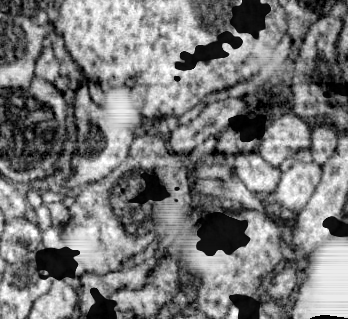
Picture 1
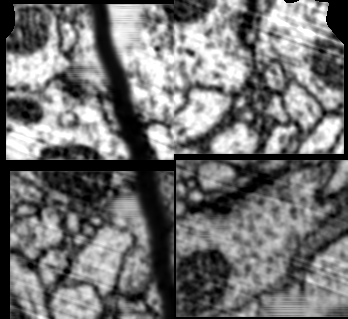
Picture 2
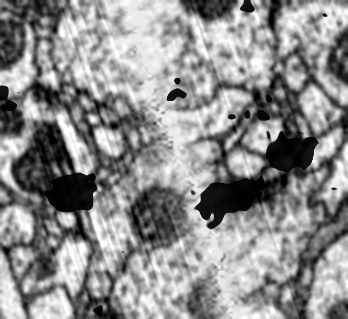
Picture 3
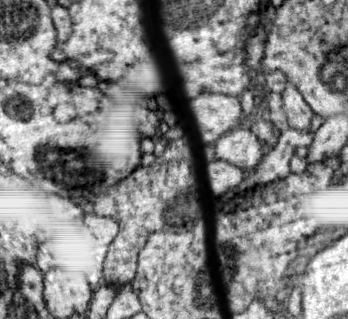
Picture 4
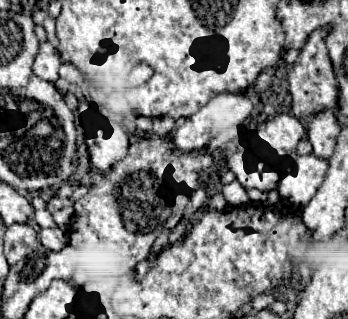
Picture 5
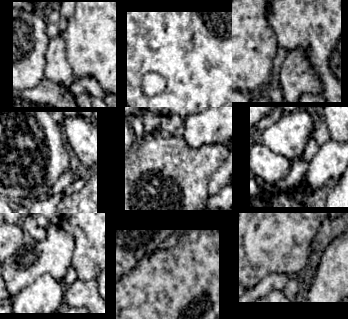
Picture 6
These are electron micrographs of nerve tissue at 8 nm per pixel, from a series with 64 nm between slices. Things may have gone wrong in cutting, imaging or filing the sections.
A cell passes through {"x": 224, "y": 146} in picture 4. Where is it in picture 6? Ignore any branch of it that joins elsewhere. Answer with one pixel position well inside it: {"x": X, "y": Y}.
{"x": 289, "y": 136}

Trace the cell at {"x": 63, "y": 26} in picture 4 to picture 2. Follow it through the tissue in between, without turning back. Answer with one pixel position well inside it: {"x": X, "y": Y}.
{"x": 68, "y": 30}

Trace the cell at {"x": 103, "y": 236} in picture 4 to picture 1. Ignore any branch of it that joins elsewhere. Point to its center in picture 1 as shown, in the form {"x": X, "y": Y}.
{"x": 30, "y": 279}

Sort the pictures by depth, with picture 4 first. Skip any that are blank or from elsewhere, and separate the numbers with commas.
4, 2, 3, 6, 5, 1

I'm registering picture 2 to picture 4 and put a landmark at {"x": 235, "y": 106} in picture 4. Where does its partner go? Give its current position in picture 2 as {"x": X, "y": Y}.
{"x": 227, "y": 99}

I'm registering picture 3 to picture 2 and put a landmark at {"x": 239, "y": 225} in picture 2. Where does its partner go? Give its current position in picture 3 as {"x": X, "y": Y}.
{"x": 261, "y": 214}

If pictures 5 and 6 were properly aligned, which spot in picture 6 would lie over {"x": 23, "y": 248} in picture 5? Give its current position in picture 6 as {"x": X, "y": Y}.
{"x": 11, "y": 242}

